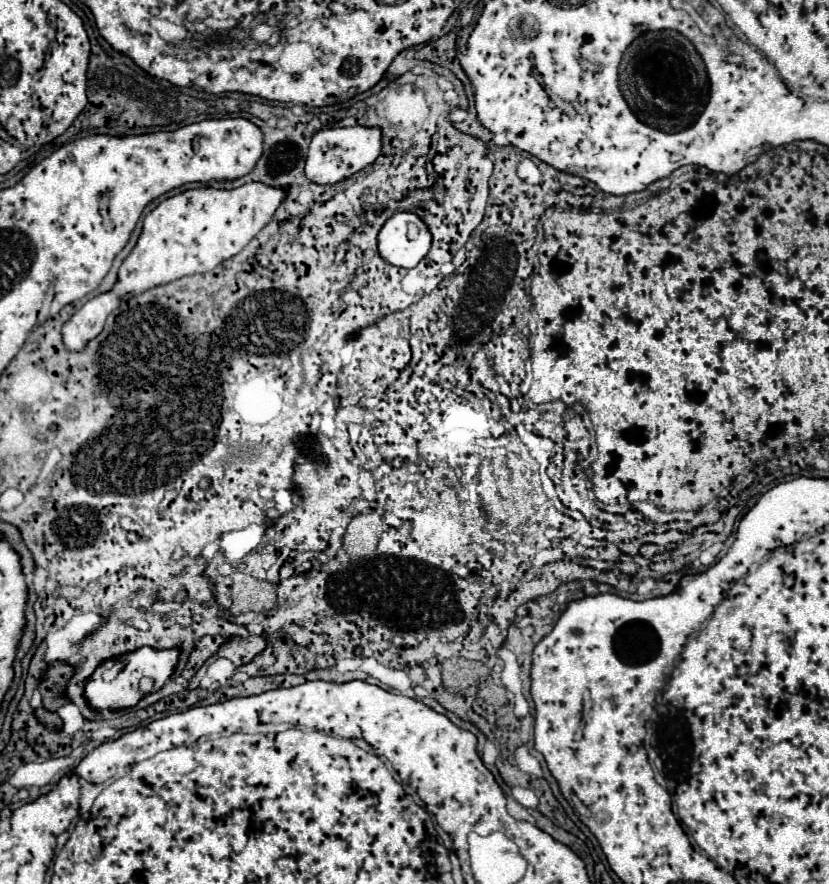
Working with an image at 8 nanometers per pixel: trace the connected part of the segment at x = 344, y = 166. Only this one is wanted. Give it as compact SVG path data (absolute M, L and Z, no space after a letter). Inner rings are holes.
M352 126L352 128L328 128L314 134L310 142L310 150L306 156L306 176L314 184L336 184L352 174L360 172L368 164L372 164L382 148L382 136L380 128L364 128L364 126Z

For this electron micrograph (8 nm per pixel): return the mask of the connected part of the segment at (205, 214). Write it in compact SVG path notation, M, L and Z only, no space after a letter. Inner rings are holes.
M252 182L234 190L186 190L160 202L144 218L144 228L138 244L120 266L114 290L88 300L62 326L64 346L70 352L82 352L86 344L102 332L108 314L118 308L122 300L128 300L148 288L178 280L182 276L210 272L220 262L238 254L272 220L276 208L284 198L284 188L272 188L262 182Z

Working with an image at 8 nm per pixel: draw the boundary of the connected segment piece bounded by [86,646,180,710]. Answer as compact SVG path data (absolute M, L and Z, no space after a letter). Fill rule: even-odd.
M138 648L136 652L132 654L126 654L122 658L116 658L116 660L108 660L104 662L102 666L96 668L96 672L88 678L86 682L86 698L90 702L92 708L98 708L98 710L120 710L120 708L130 708L130 706L136 706L138 700L148 694L144 688L142 688L142 682L144 678L152 680L152 690L160 690L164 686L164 682L172 676L174 672L174 666L176 666L176 660L178 660L178 650L172 648L172 650L154 650L154 648ZM106 668L122 668L122 672L116 676L116 678L106 678Z

